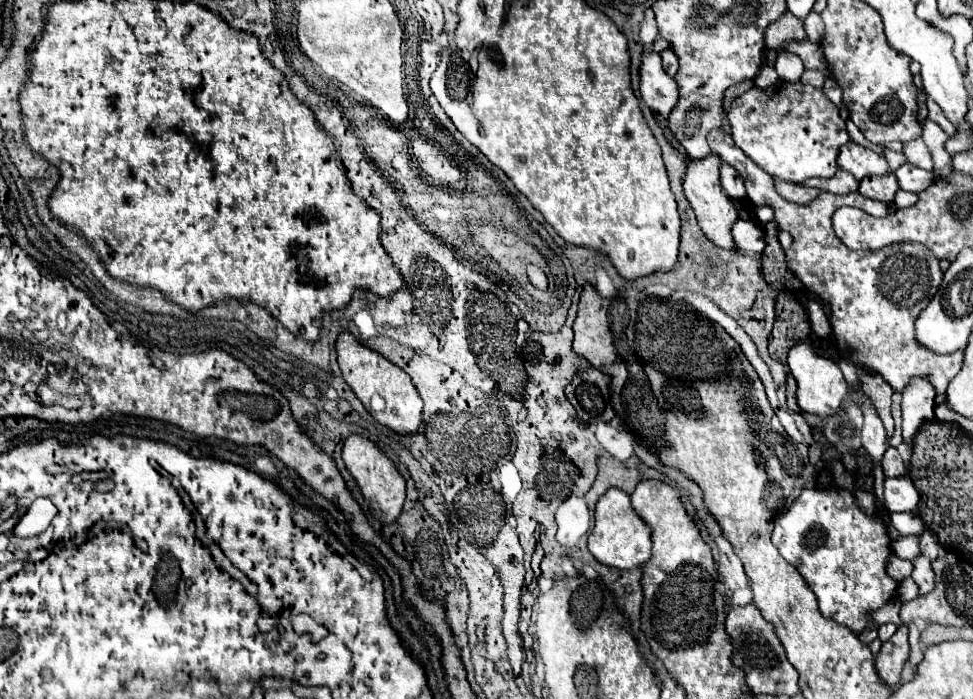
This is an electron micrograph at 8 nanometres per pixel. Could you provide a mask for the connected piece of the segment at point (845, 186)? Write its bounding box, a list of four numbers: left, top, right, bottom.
[801,169,859,195]

